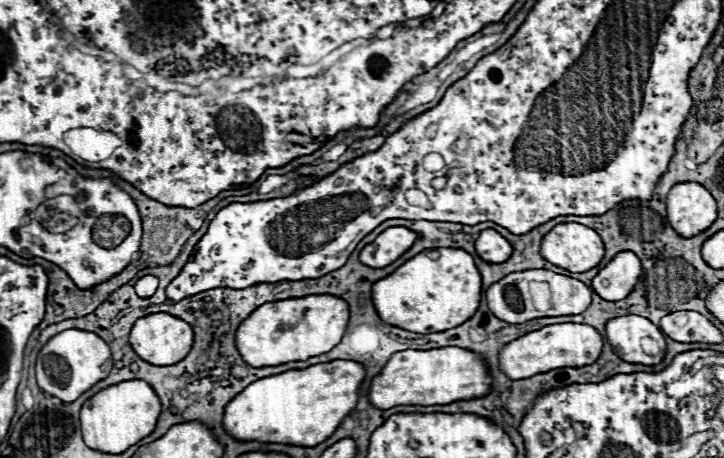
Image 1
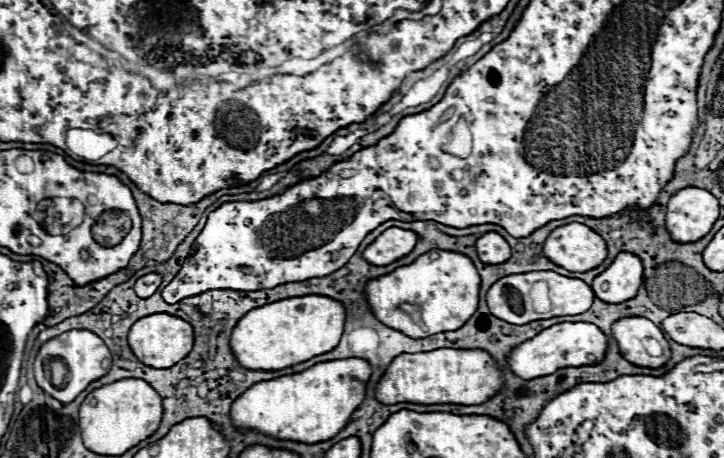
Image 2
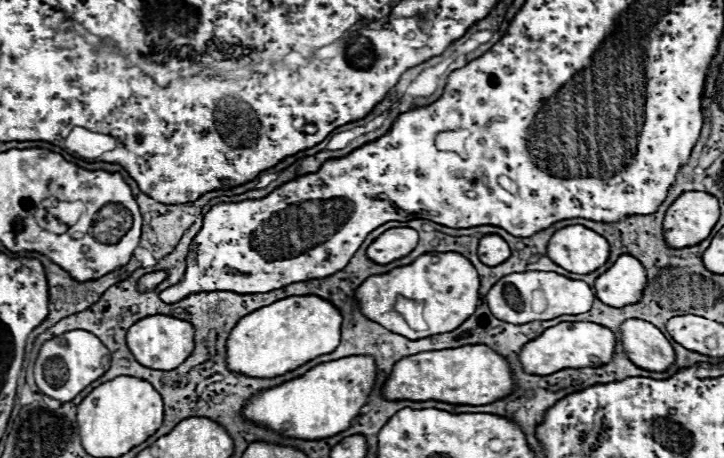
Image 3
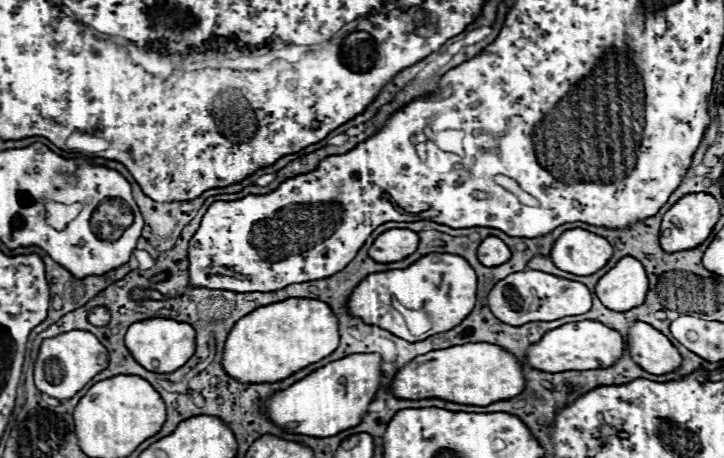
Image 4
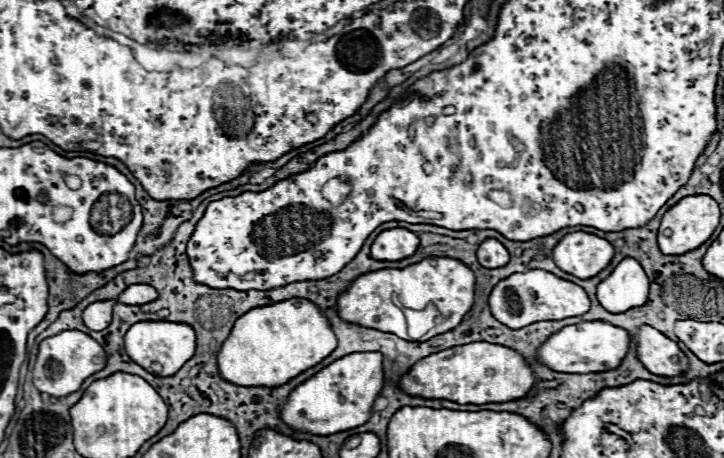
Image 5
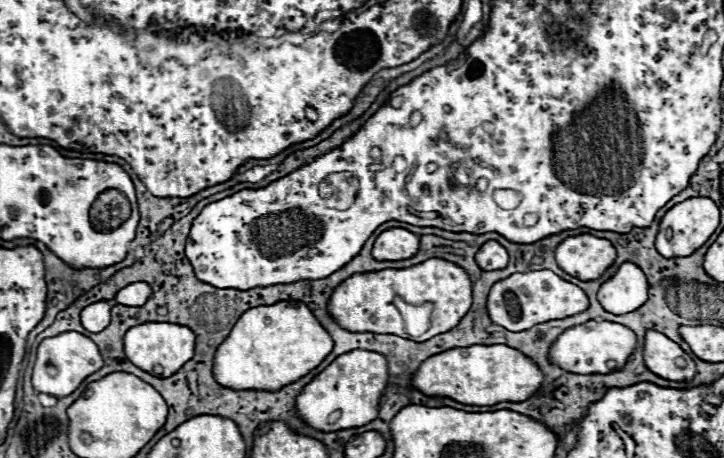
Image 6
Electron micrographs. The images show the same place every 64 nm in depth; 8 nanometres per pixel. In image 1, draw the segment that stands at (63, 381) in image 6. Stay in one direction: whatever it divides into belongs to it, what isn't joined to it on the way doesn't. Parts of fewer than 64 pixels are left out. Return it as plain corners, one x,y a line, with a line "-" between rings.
70,328
52,336
36,358
36,380
38,386
50,396
62,402
74,402
80,394
90,390
96,382
104,380
112,370
112,356
108,344
88,330

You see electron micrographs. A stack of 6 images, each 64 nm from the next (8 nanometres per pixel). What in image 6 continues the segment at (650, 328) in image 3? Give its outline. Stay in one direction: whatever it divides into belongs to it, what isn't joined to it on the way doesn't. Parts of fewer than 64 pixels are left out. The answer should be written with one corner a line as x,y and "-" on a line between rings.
646,332
644,362
660,378
672,382
690,382
696,376
694,360
672,340
660,332

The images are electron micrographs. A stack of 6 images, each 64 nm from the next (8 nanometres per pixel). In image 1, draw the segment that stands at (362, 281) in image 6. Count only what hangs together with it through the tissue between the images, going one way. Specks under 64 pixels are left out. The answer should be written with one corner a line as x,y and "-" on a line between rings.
438,248
436,258
430,258
428,252
420,252
418,256
402,264
386,278
374,282
372,302
376,306
378,316
386,324
402,328
406,332
428,334
428,332
444,332
448,328
456,328
456,324
464,324
464,320
470,320
480,304
480,290
482,290
482,278
478,268
474,266
474,258
458,248

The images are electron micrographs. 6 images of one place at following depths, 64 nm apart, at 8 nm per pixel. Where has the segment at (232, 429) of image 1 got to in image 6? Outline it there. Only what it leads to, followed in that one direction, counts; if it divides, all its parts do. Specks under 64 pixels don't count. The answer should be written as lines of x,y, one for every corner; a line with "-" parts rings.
350,350
338,356
310,384
304,386
296,400
300,418
322,432
360,428
378,416
378,404
388,382
386,358
372,350

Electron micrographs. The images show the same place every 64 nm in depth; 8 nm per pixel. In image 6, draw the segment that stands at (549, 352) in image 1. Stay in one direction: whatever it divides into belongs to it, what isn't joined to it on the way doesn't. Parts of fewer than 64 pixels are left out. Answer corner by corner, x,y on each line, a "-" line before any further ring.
590,320
586,324
564,330
550,348
550,360
574,374
608,374
614,370
608,366
608,362
616,362
618,368
622,368
634,354
636,344
636,334
630,328
616,322

